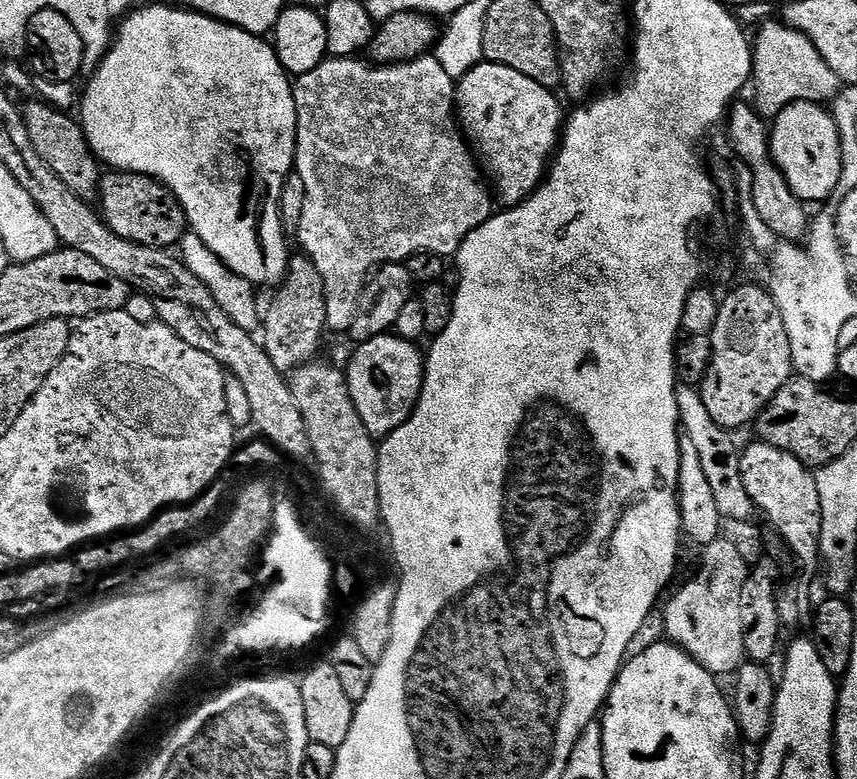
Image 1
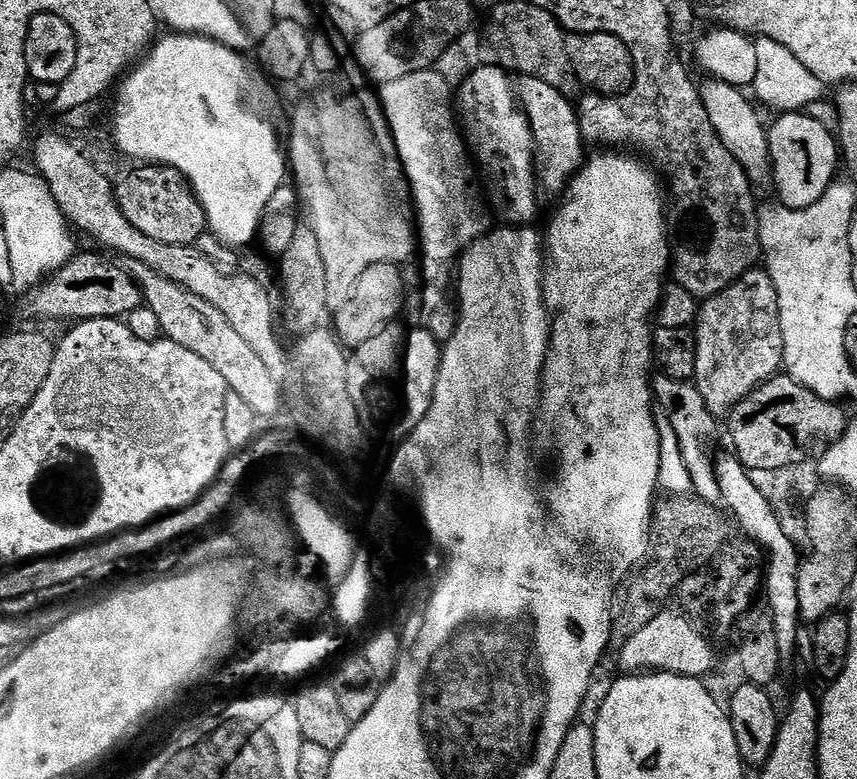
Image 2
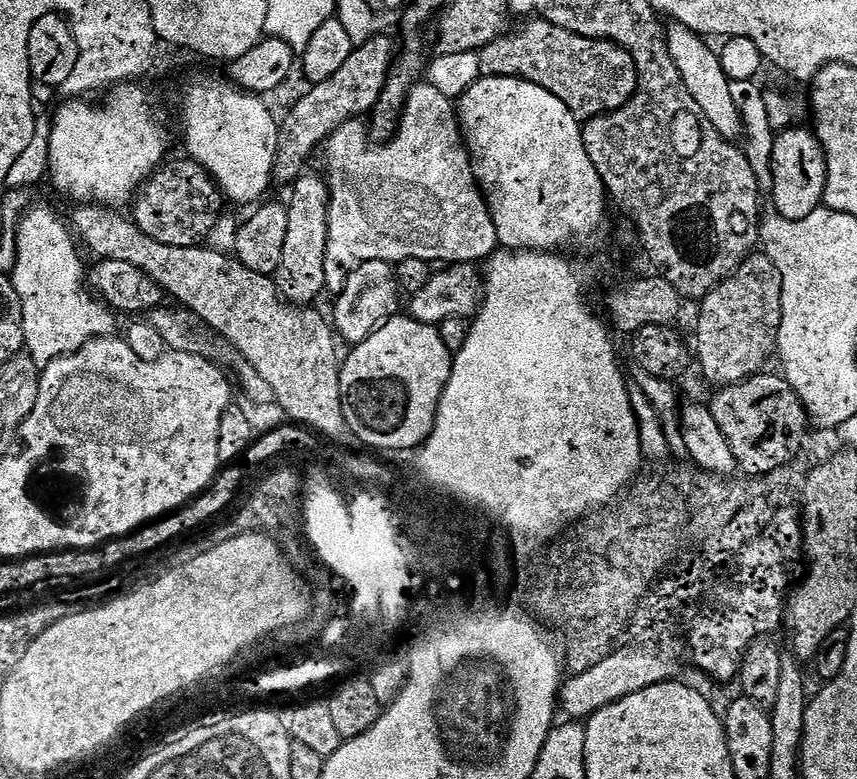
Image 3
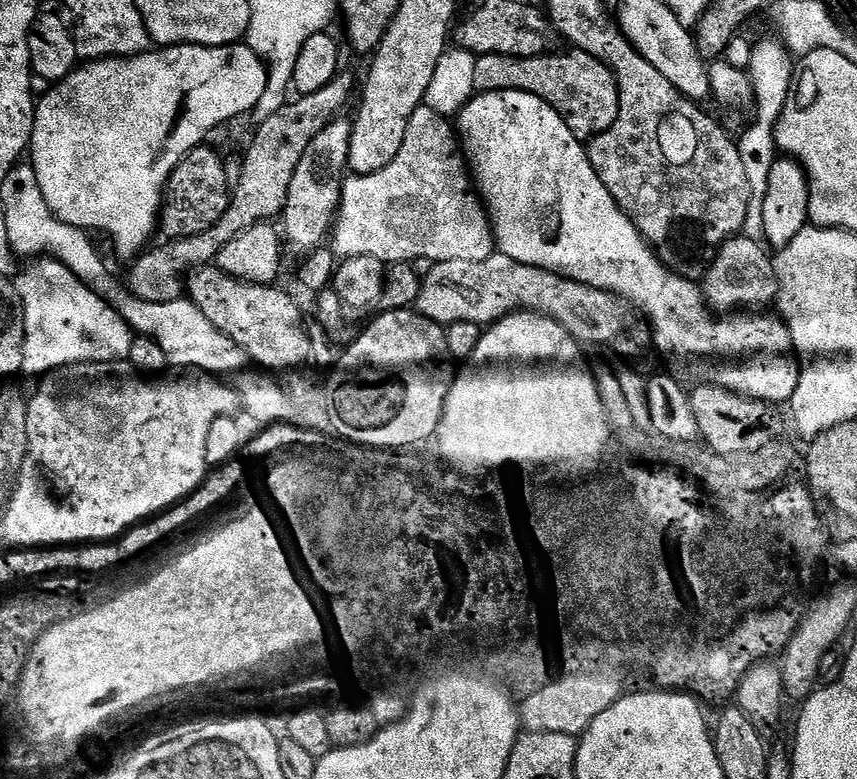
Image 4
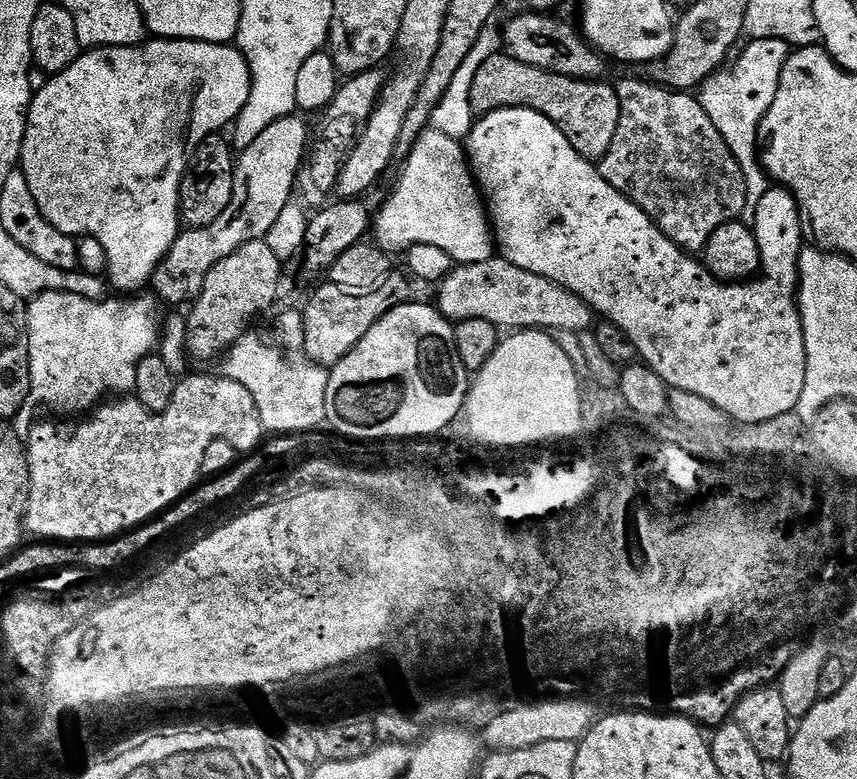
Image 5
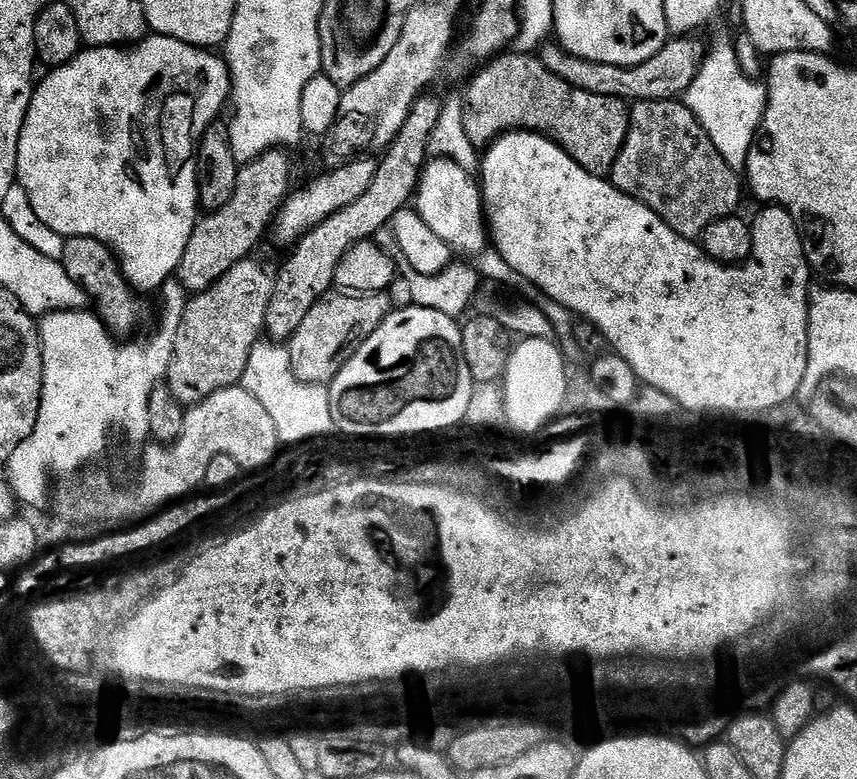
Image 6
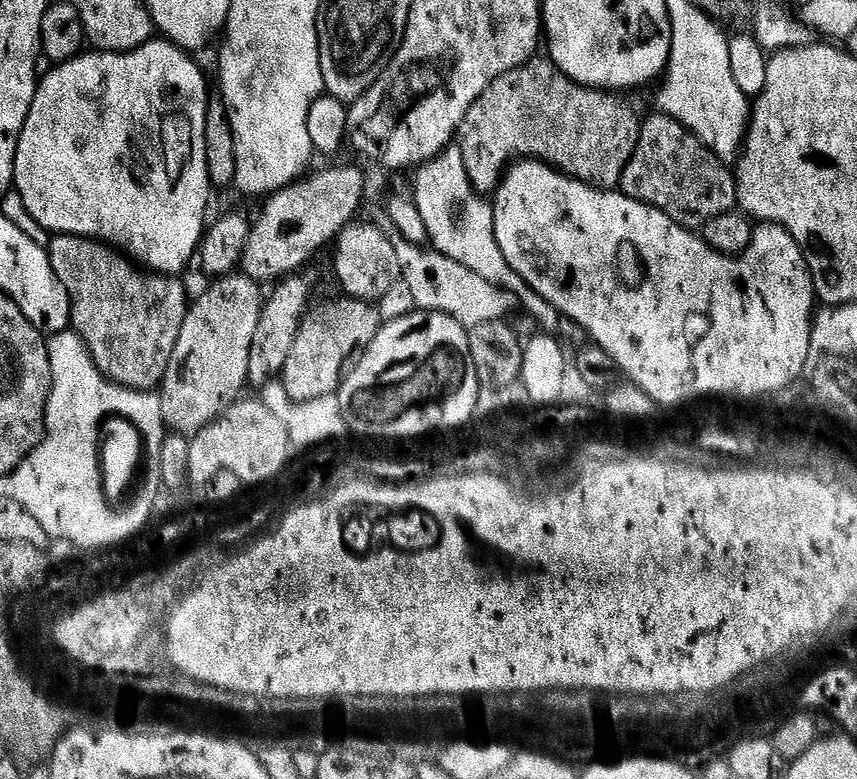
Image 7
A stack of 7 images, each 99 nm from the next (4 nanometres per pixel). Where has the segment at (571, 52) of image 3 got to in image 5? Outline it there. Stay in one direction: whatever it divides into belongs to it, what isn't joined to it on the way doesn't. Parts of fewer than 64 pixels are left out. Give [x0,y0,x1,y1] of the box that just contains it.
[470,54,620,162]

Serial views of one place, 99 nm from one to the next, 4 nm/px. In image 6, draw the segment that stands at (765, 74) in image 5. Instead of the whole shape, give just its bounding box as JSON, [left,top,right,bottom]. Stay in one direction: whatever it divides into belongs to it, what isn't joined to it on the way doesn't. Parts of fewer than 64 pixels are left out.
[682,40,768,174]

